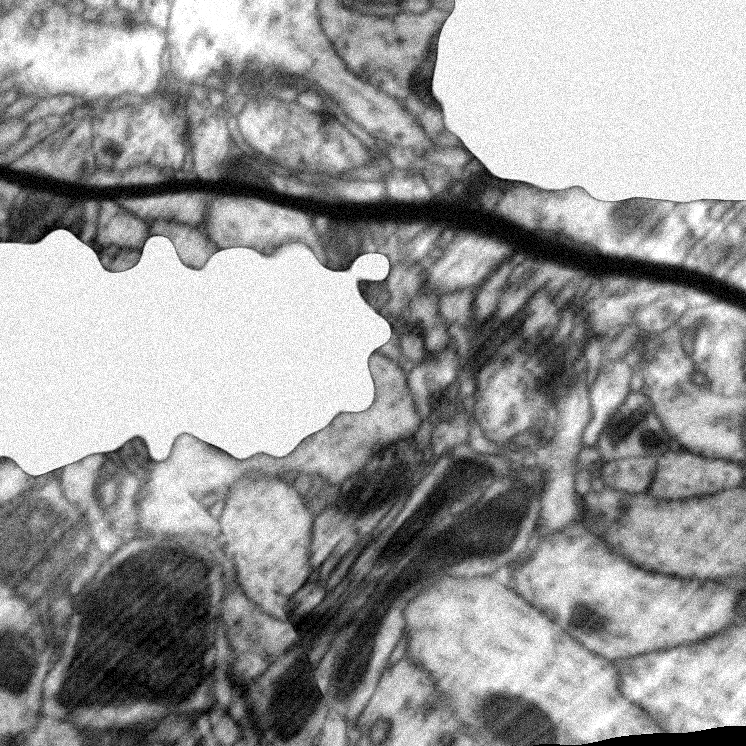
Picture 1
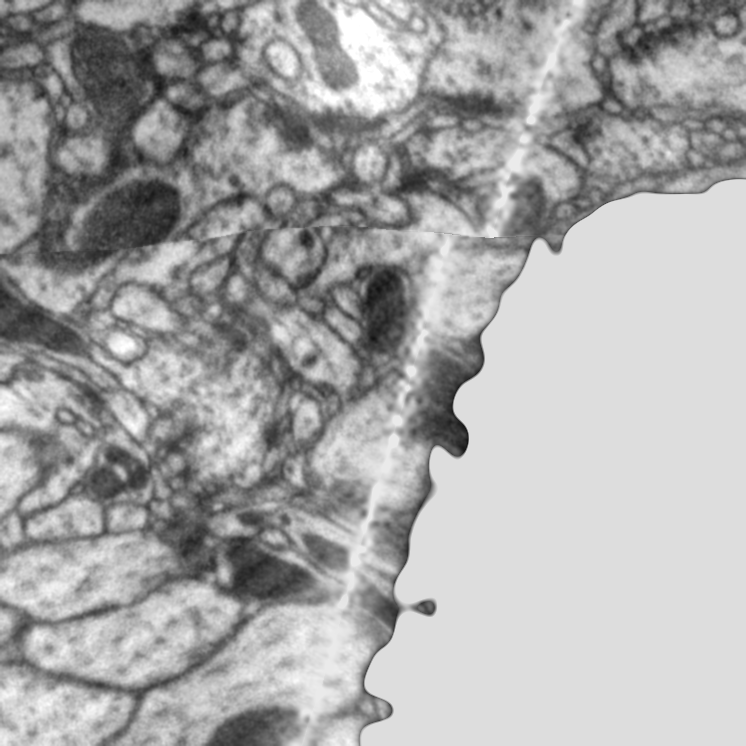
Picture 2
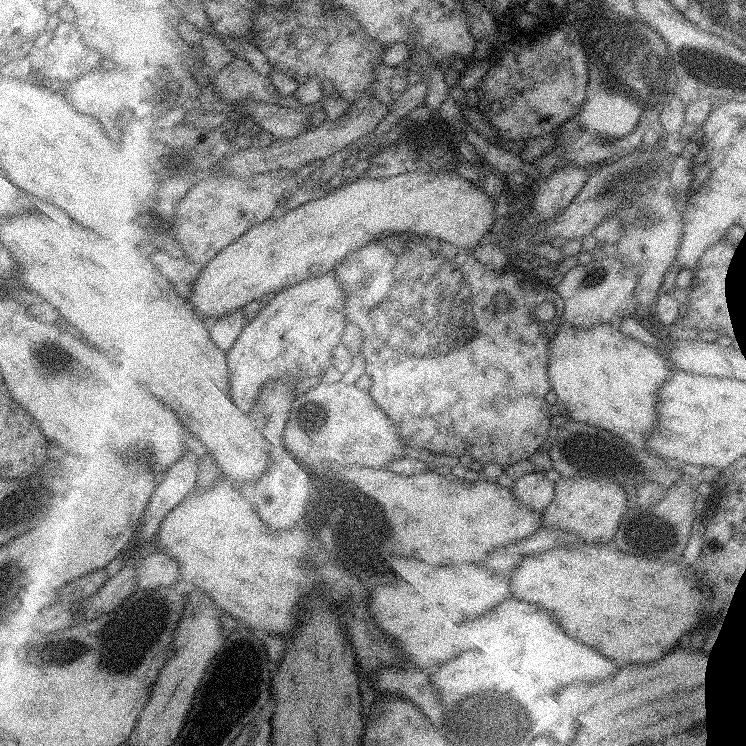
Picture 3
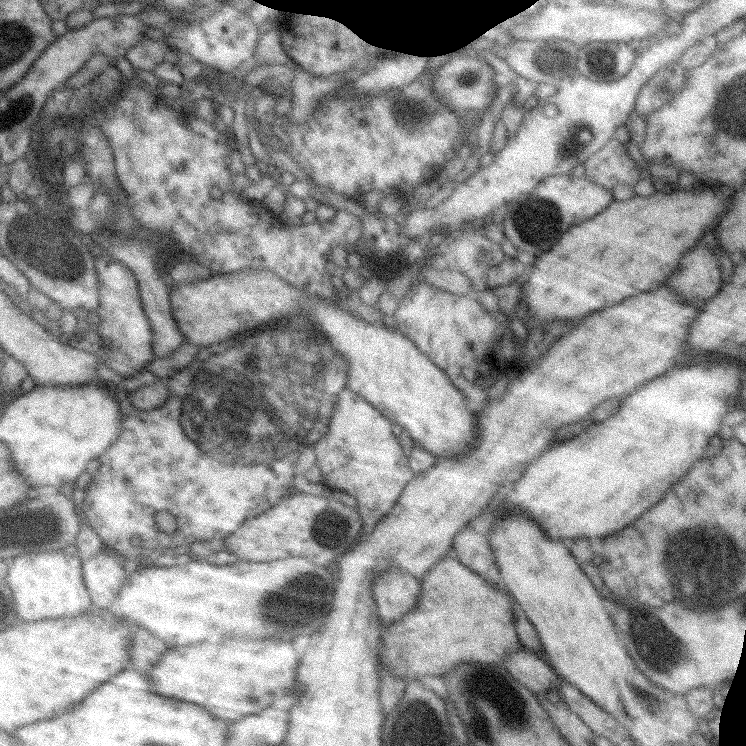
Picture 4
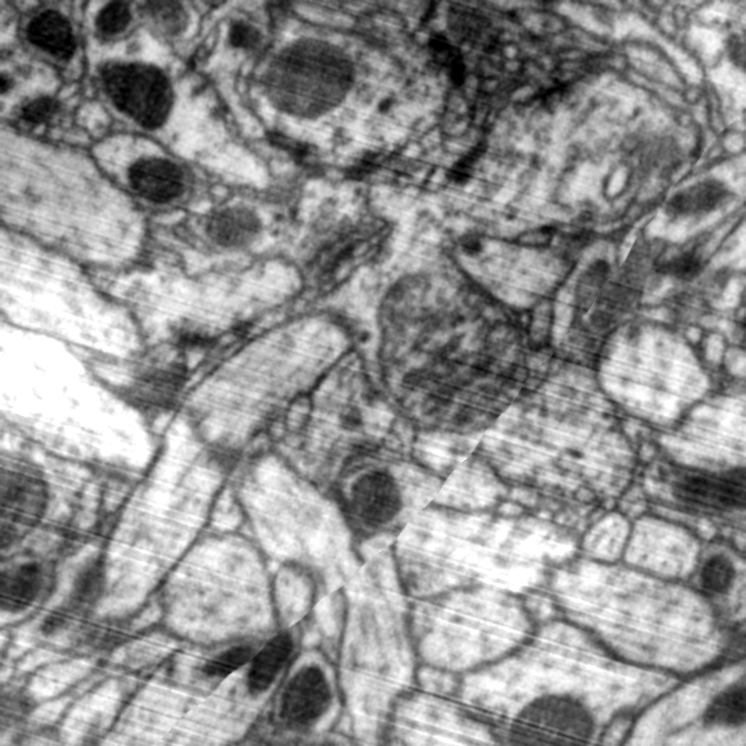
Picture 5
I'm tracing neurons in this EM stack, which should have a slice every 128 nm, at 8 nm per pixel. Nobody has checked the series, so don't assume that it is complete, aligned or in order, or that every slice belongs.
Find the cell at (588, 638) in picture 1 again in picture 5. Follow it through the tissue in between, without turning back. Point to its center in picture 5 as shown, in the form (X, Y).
(460, 631)

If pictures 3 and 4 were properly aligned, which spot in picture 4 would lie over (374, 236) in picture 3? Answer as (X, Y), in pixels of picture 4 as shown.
(303, 345)

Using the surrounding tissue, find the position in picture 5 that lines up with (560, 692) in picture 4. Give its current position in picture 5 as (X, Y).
(135, 653)

